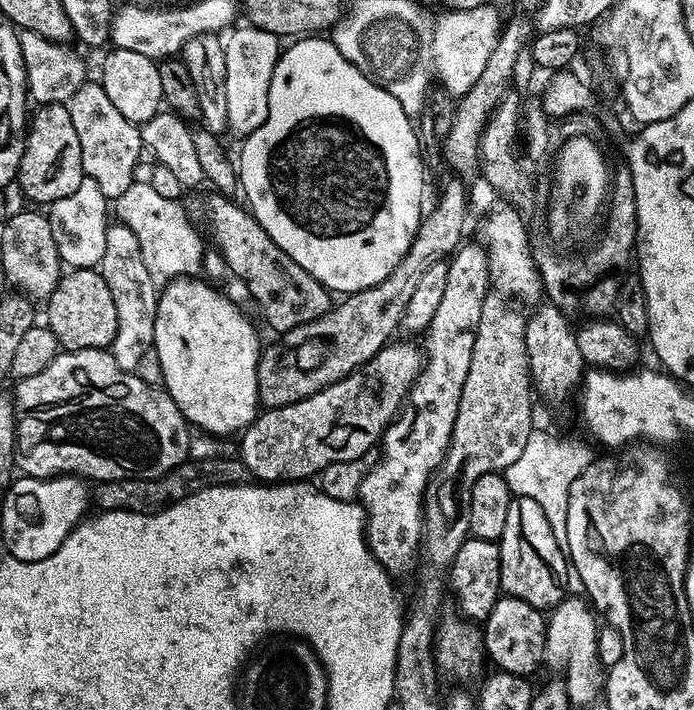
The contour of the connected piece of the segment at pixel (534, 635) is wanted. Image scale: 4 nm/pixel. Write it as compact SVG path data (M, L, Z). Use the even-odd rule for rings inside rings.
M501 595L488 619L483 621L484 650L489 661L496 663L501 672L515 676L531 677L536 667L544 664L546 650L546 616L541 609L530 606L513 596Z

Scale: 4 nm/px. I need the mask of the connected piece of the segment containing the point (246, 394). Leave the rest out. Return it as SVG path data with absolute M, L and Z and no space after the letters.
M177 278L165 284L156 302L156 321L154 322L152 343L158 354L158 362L162 362L162 374L164 375L163 391L167 392L168 396L178 406L178 410L184 415L184 419L188 421L193 429L201 428L202 431L209 432L212 436L228 436L231 432L237 431L236 433L239 433L247 428L258 415L258 405L260 404L258 362L260 361L262 343L260 344L260 336L256 333L255 326L244 317L243 310L230 297L223 296L216 288L219 287L213 286L200 278Z

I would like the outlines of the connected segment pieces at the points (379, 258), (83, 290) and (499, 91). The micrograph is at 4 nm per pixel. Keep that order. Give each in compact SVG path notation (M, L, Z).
M300 38L292 44L283 49L279 56L277 64L274 66L273 78L270 79L269 86L269 113L266 114L266 120L262 122L257 129L253 130L247 139L243 141L242 146L244 149L240 152L240 160L238 159L238 175L240 177L240 188L242 189L242 196L246 201L247 207L250 209L253 216L255 216L258 223L266 230L266 234L270 234L270 238L274 238L274 242L283 252L290 258L294 258L294 262L298 262L298 266L302 266L302 270L306 270L314 277L318 283L324 285L328 289L329 293L337 294L336 292L342 292L341 294L354 293L360 290L366 290L367 287L374 287L376 284L380 284L400 262L402 258L410 250L411 244L417 239L416 231L420 232L422 228L422 211L420 212L420 203L424 200L424 172L426 173L425 161L422 159L422 147L421 141L418 139L417 129L414 127L413 121L402 110L402 106L398 102L398 98L394 98L388 93L385 88L379 88L376 85L375 80L371 80L368 76L365 76L363 72L352 65L345 58L331 39L328 38Z
M73 268L65 271L47 293L46 327L58 338L61 349L77 352L87 348L107 349L118 330L118 310L114 310L114 294L106 286L106 278L96 268Z
M512 20L503 25L500 40L496 43L494 54L486 61L486 70L478 77L478 82L470 86L470 90L459 97L453 114L453 125L449 136L443 143L443 163L453 168L455 175L460 178L476 176L480 167L480 135L484 133L485 123L492 111L504 99L510 88L514 74L514 62L519 51L529 43L528 24L524 20Z

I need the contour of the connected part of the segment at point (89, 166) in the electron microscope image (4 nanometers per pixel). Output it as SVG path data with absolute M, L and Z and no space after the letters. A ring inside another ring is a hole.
M85 82L68 100L70 118L74 118L74 130L78 130L78 142L82 146L82 170L87 179L98 182L98 190L110 202L115 202L126 188L137 179L136 163L142 153L140 128L122 116L110 102L100 82Z

